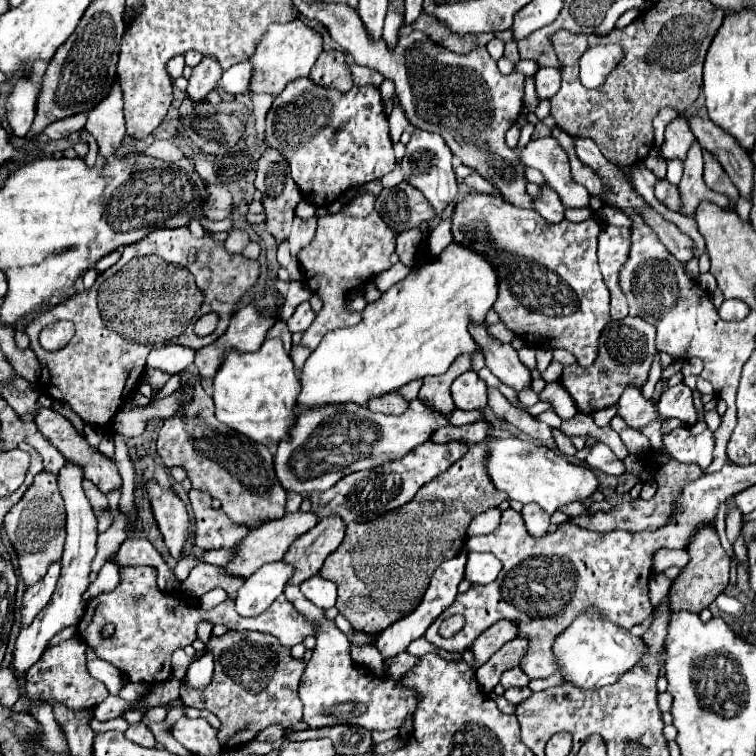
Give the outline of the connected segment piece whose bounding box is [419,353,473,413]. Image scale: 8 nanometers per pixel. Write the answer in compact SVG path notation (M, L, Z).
M473 353L459 355L459 359L455 359L455 363L443 375L427 377L419 391L419 399L431 401L431 409L435 411L441 411L441 413L453 411L455 405L449 387L463 371L471 371L471 359L473 359Z

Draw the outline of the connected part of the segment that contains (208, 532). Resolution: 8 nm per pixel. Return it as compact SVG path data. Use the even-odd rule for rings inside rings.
M189 491L189 499L193 505L195 529L193 529L193 545L209 551L221 547L233 547L237 541L247 535L247 525L231 521L221 509L211 507L211 495L203 491Z

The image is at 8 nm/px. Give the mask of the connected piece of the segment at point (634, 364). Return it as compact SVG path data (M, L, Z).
M627 315L625 319L611 319L599 337L599 349L591 367L579 367L579 363L567 365L561 375L561 385L571 393L581 413L595 413L611 407L619 401L619 395L627 385L643 387L655 355L655 327L645 319Z

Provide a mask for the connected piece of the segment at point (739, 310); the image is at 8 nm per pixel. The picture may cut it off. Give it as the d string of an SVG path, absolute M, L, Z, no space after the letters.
M729 299L729 301L723 301L723 305L719 307L719 315L721 319L725 321L741 321L745 319L749 313L749 307L747 303L739 301L739 299Z

